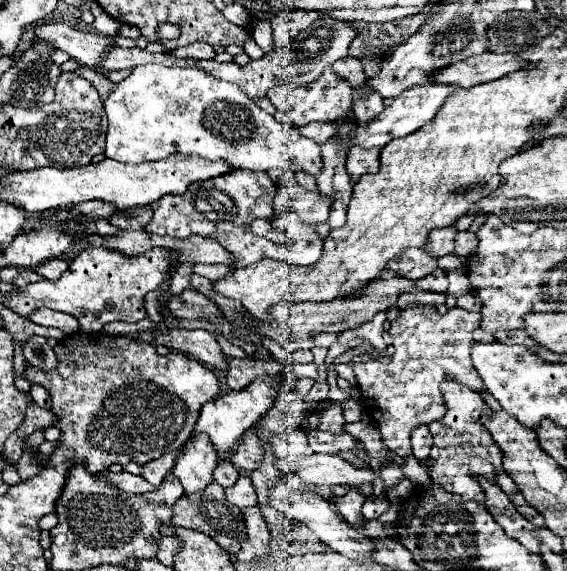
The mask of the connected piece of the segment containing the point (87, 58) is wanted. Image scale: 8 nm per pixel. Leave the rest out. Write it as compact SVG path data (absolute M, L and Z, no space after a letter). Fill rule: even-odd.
M43 24L35 28L35 34L51 44L55 44L59 50L67 52L71 58L85 66L97 66L99 56L107 52L107 48L113 48L115 42L111 36L101 34L87 34L75 28L69 28L65 24Z

